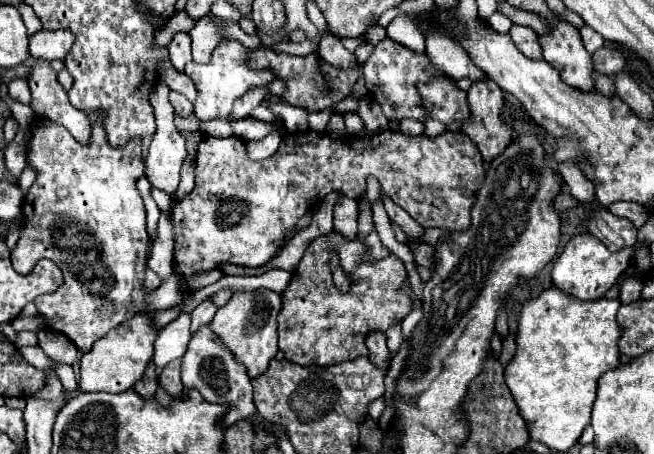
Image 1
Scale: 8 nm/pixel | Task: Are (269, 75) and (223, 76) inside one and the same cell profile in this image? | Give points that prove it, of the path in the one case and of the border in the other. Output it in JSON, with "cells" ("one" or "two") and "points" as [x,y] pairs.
{"cells":"one","points":[[246,75]]}

